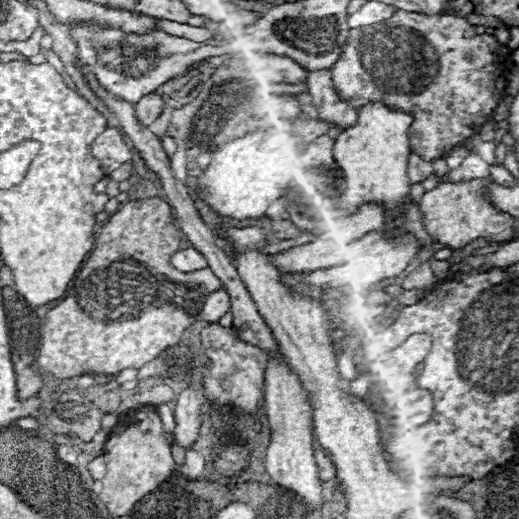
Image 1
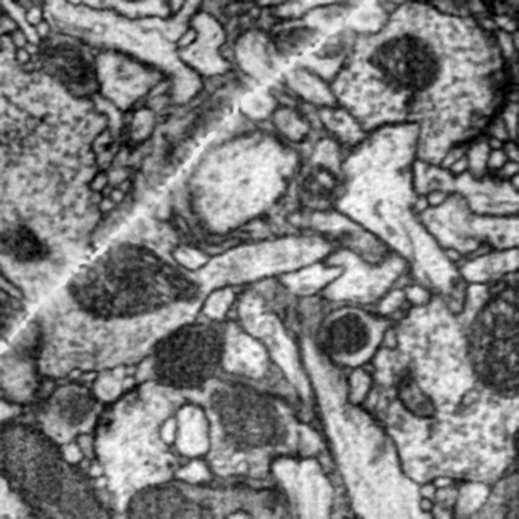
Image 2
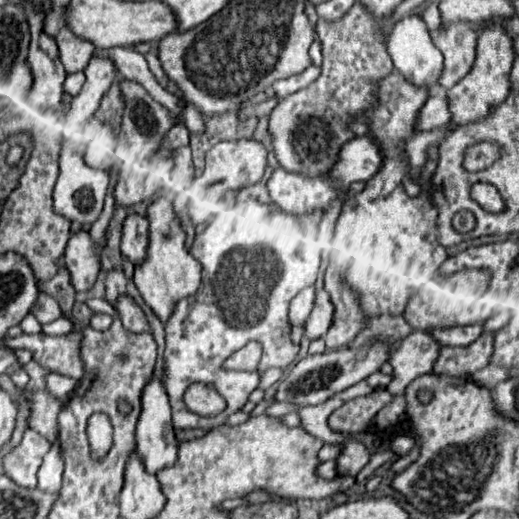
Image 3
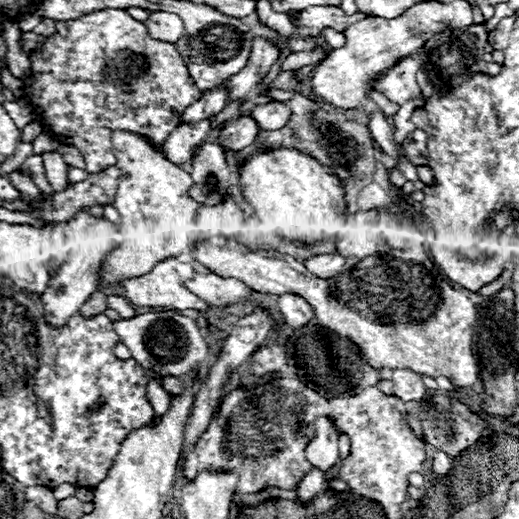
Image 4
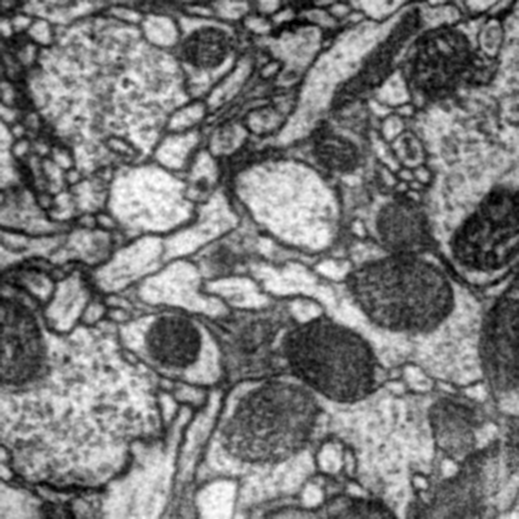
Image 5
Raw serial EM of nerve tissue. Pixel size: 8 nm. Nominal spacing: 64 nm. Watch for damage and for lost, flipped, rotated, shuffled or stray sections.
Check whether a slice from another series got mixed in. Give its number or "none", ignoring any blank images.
3

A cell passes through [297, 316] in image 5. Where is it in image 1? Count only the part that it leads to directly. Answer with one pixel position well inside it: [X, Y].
[218, 303]

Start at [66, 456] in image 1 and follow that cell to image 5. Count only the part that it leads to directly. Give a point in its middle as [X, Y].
[448, 470]

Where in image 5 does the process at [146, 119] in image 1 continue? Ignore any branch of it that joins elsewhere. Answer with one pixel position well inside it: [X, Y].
[380, 149]

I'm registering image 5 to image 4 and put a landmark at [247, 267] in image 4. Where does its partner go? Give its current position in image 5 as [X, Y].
[255, 267]

